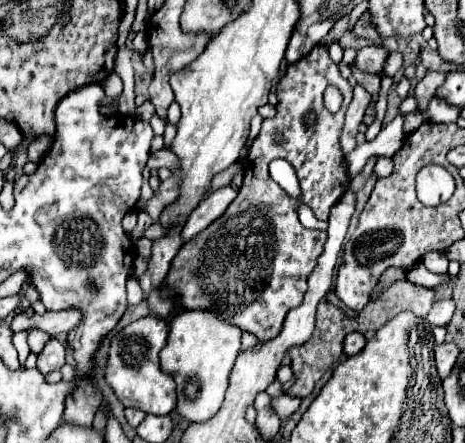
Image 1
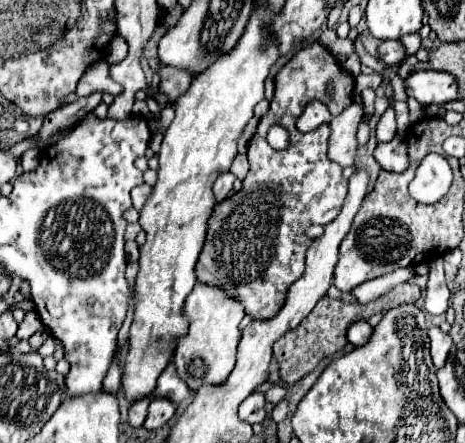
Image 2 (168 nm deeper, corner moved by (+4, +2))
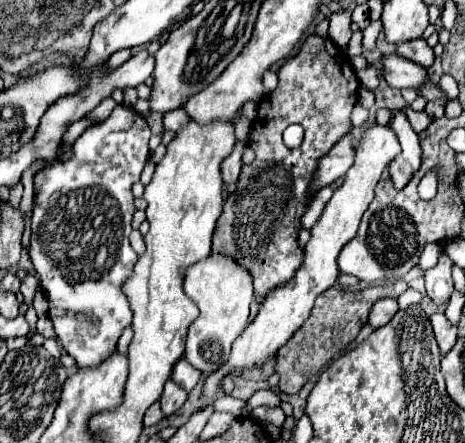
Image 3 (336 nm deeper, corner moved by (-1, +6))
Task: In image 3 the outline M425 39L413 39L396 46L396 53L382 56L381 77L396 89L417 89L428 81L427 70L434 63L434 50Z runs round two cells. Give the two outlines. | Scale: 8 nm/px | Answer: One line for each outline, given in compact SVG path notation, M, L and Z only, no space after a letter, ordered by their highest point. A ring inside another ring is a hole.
M413 39L413 41L404 42L396 46L396 52L405 59L411 59L414 63L428 70L434 63L434 50L425 39Z
M392 53L381 58L381 77L390 87L396 89L417 89L425 81L428 81L428 72L424 67L414 63L411 59L405 59L401 55Z

